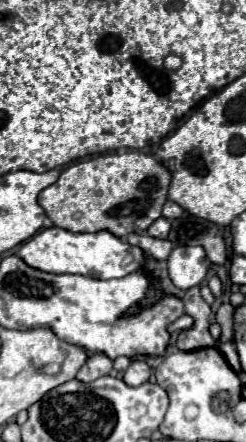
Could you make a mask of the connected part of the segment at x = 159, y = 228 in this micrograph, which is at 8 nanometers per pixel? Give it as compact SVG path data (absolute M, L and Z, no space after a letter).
M159 218L159 220L155 220L155 224L151 224L147 234L153 236L153 238L167 238L169 236L169 228L171 228L169 220L167 218Z

